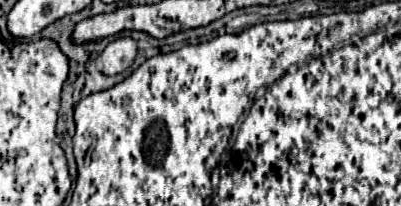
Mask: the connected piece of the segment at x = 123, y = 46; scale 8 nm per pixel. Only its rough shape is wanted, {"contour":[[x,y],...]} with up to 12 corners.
{"contour":[[131,37],[111,41],[101,53],[105,75],[123,73],[137,55]]}

